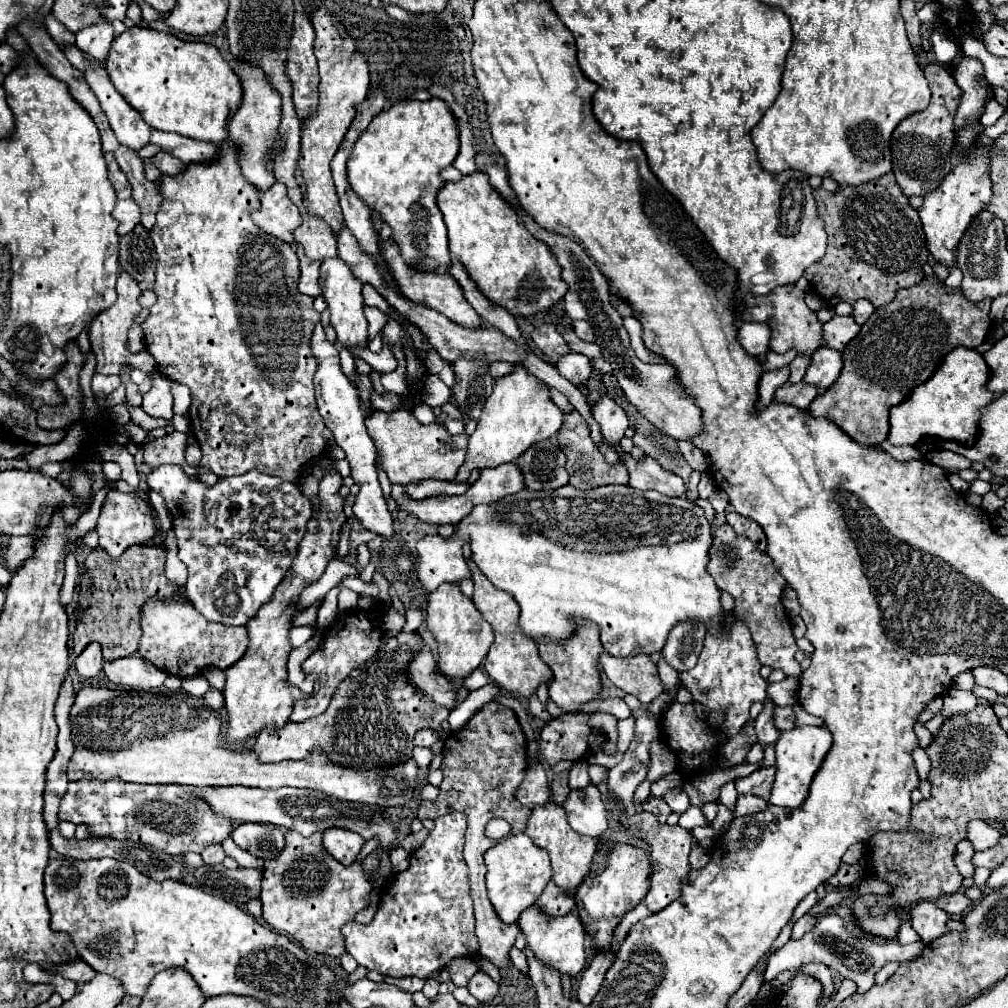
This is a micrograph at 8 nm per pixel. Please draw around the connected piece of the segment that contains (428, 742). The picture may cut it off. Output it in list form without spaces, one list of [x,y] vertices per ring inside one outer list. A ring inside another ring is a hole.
[[[423,729],[423,731],[415,733],[415,745],[419,745],[419,747],[431,747],[437,739],[439,737],[433,729]]]

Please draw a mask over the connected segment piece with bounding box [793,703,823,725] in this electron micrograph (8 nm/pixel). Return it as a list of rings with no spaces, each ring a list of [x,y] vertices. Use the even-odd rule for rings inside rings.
[[[799,703],[793,705],[793,711],[795,711],[795,723],[797,725],[823,725],[823,719],[809,715]]]

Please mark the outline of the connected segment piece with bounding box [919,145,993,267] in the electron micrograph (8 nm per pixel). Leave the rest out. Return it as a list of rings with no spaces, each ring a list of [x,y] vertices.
[[[979,145],[967,159],[953,153],[953,171],[945,177],[945,181],[933,193],[923,197],[923,207],[919,209],[919,217],[927,237],[927,249],[935,261],[947,267],[957,265],[957,247],[967,227],[983,209],[987,209],[993,197],[991,179],[987,175],[985,151],[987,151],[985,145]]]

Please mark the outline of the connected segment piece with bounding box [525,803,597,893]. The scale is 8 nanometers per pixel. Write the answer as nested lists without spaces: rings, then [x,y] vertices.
[[[547,803],[543,807],[535,807],[531,811],[531,817],[529,817],[525,833],[531,837],[531,841],[537,847],[541,845],[541,849],[545,849],[549,853],[551,867],[553,867],[553,873],[555,873],[551,881],[561,891],[565,891],[565,893],[575,891],[575,887],[581,883],[590,870],[591,862],[593,861],[593,857],[595,857],[595,851],[597,851],[595,839],[573,831],[569,827],[569,823],[567,823],[565,809],[561,805],[553,805],[553,803]]]

